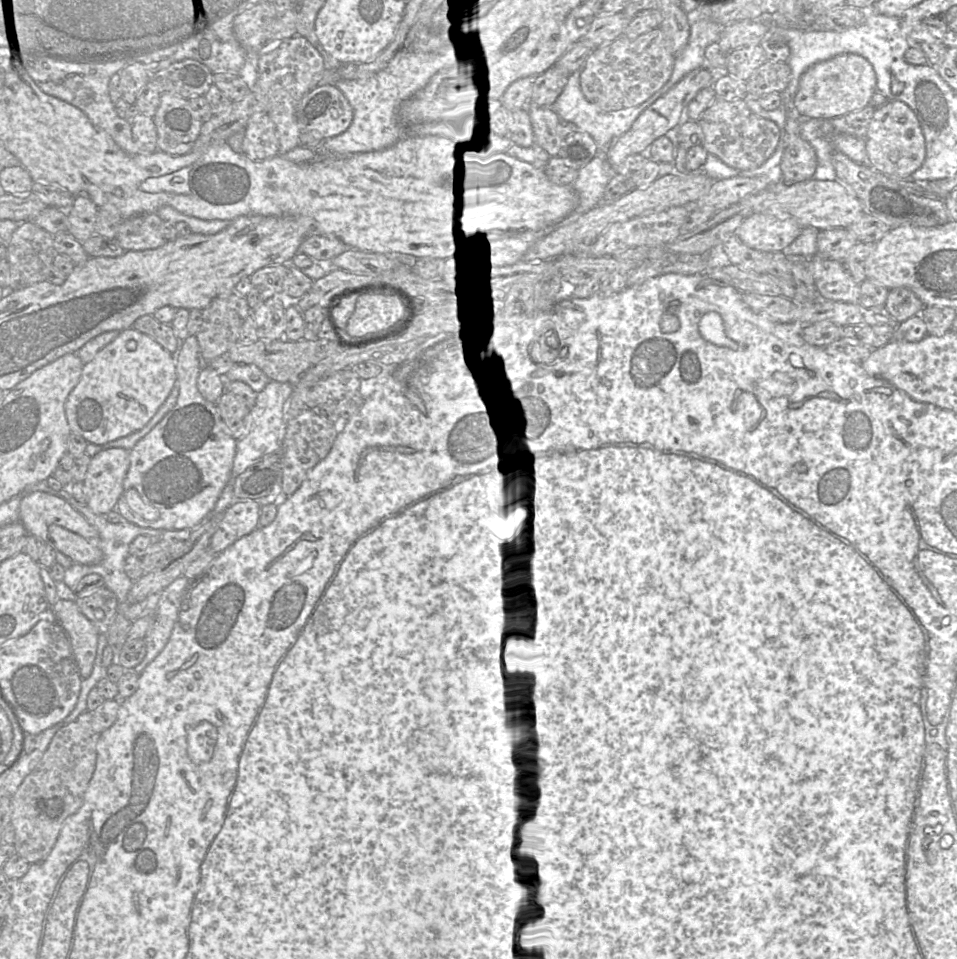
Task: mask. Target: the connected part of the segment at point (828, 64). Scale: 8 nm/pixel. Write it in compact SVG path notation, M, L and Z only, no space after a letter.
M841 54L813 65L803 75L793 104L802 115L831 120L869 106L876 91L877 76L870 61L858 54Z

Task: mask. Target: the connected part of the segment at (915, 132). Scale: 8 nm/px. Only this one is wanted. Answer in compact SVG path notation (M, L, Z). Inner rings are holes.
M887 101L875 110L865 137L865 148L869 166L898 180L910 178L926 157L925 138L918 118L901 101Z

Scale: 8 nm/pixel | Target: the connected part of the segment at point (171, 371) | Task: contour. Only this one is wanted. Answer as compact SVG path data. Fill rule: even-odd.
M133 328L123 330L92 361L83 365L81 378L65 402L71 432L82 436L88 443L101 445L141 430L165 402L176 382L176 361L172 353Z

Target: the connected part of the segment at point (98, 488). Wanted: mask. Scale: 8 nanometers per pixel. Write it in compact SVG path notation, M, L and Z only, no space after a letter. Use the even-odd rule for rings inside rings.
M108 448L91 457L82 482L85 505L97 515L113 510L124 491L129 469L129 450Z

